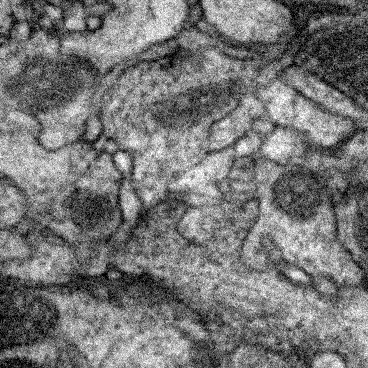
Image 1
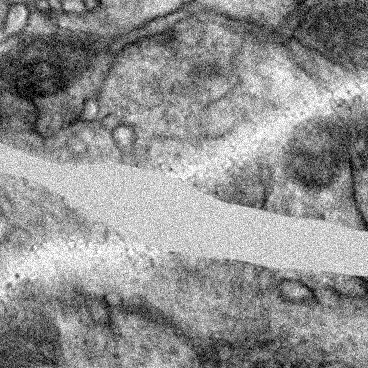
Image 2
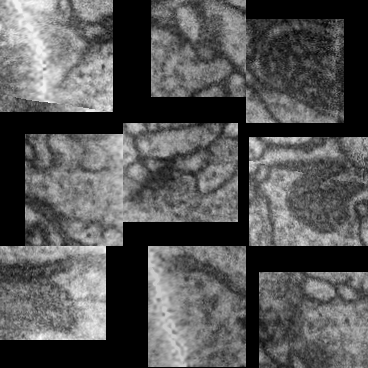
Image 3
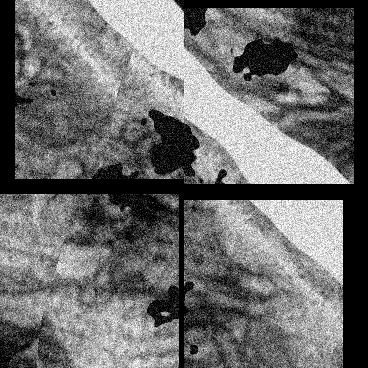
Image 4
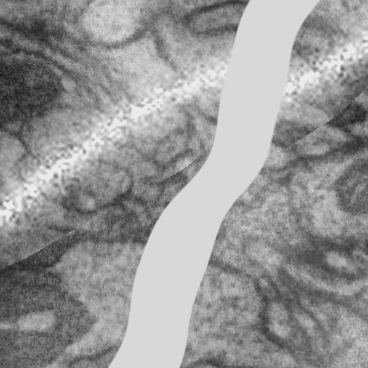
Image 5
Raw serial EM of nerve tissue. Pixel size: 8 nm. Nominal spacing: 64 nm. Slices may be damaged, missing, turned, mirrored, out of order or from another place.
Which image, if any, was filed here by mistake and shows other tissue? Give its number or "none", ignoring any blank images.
none

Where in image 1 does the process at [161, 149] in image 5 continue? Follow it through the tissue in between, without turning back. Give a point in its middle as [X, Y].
[226, 133]

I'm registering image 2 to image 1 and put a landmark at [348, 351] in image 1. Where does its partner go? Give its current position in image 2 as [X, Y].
[353, 360]

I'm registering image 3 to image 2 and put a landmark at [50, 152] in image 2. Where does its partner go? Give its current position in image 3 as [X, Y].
[106, 188]

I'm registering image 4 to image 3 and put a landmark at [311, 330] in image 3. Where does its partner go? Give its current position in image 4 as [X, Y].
[260, 321]

